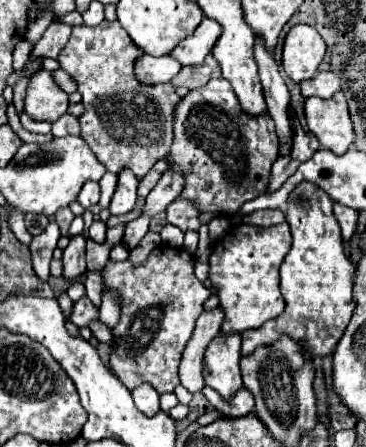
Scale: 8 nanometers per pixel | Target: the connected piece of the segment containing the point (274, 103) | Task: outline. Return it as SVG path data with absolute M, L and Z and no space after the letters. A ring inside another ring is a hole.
M255 41L255 61L259 65L259 77L267 101L267 111L275 121L277 137L281 143L291 141L291 123L287 117L287 107L289 107L289 89L279 75L279 67L273 61L273 57L265 51L261 41Z

